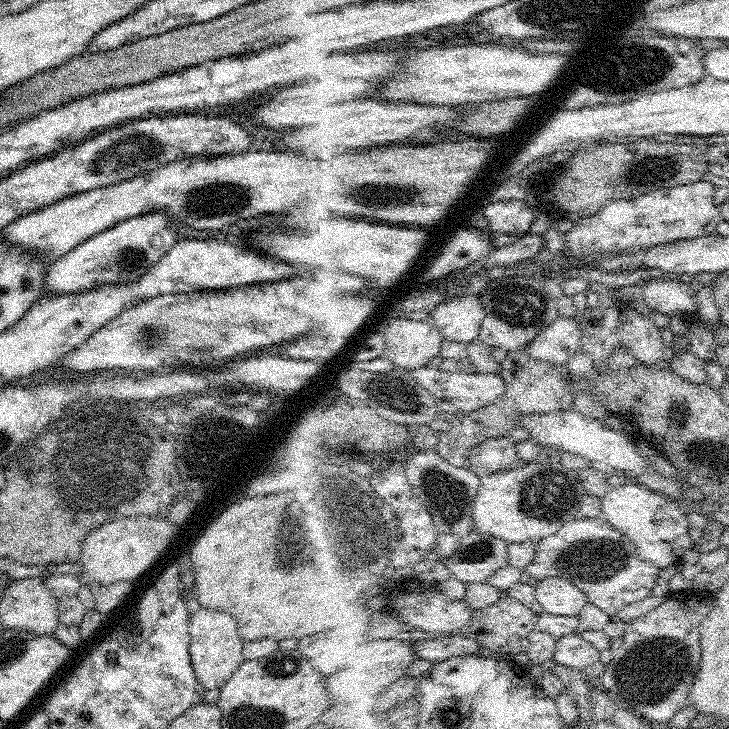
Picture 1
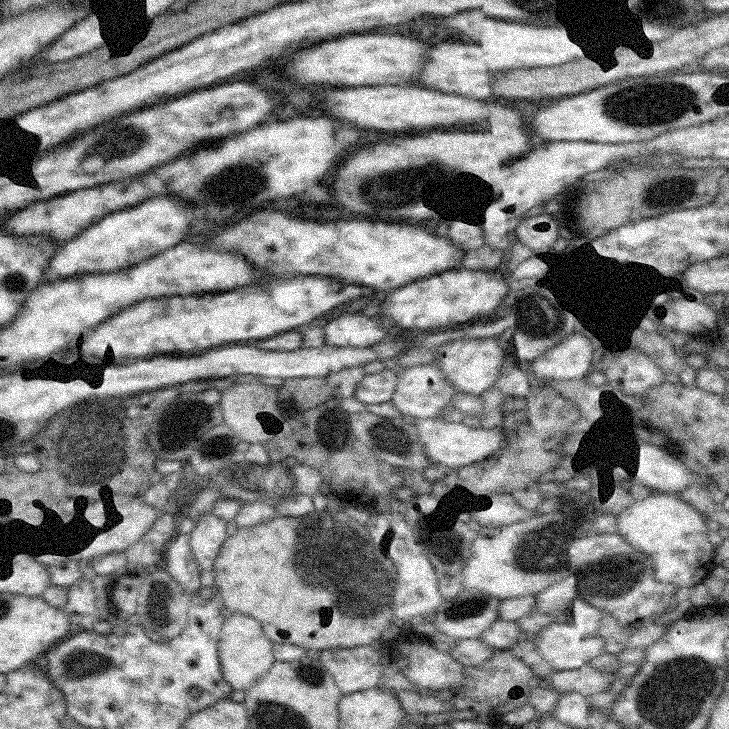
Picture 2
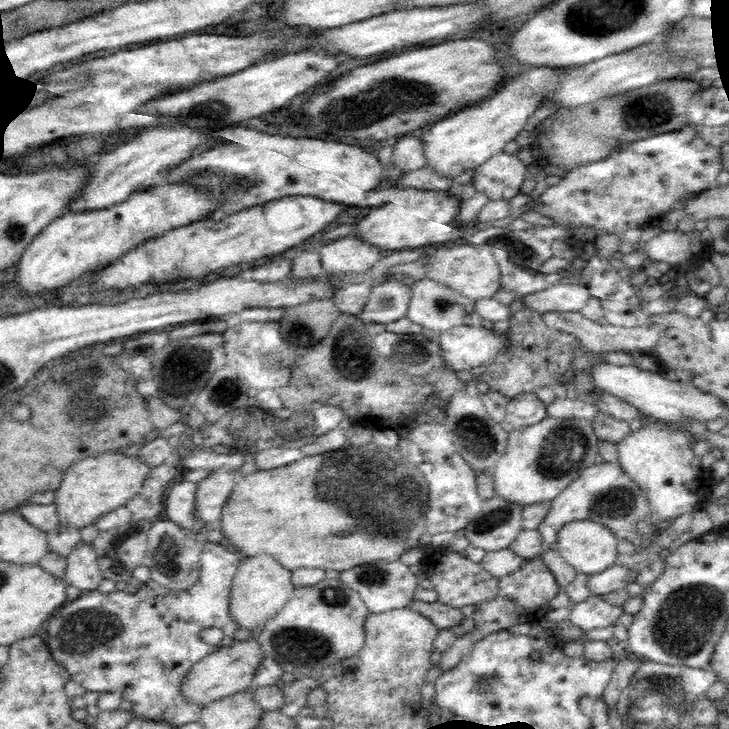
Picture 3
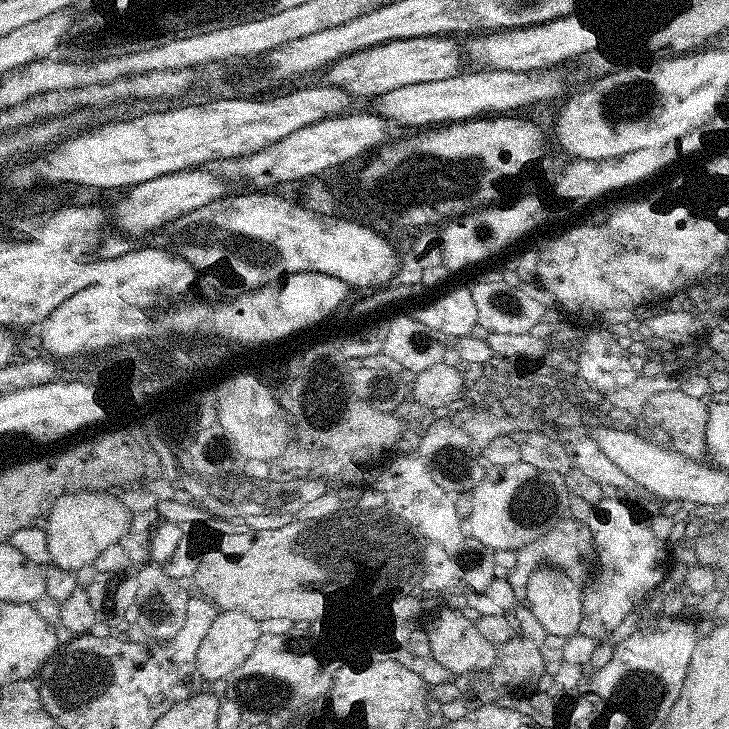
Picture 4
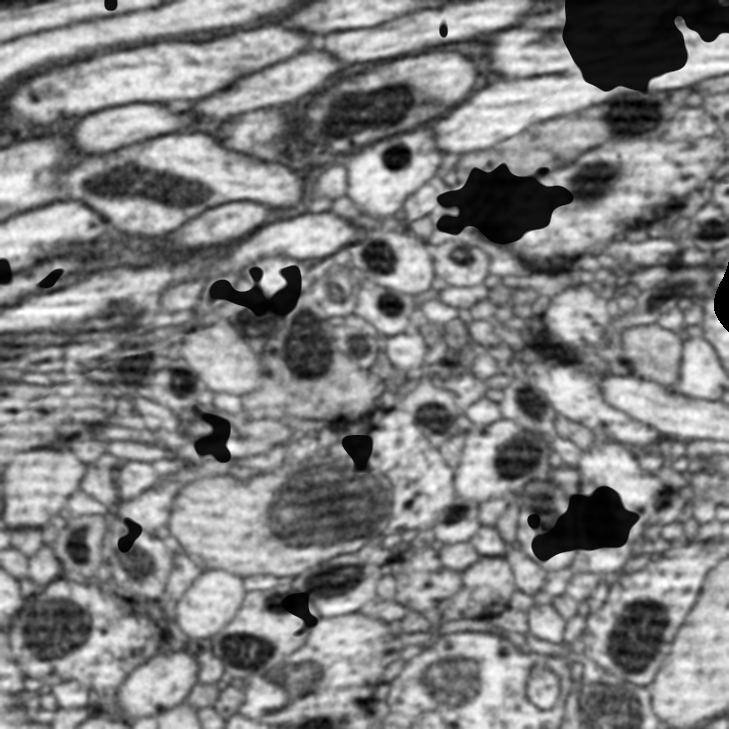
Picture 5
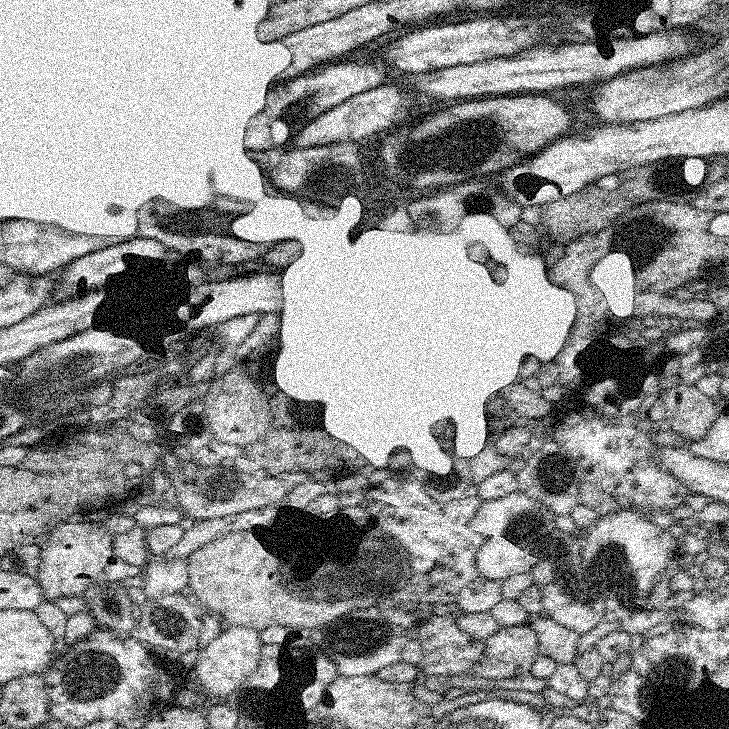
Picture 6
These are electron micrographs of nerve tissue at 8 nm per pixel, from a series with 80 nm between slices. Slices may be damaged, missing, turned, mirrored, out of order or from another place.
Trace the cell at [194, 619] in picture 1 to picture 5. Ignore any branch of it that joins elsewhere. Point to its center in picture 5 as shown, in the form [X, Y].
[214, 600]

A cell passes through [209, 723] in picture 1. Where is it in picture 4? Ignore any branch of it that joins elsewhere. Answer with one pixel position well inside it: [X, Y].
[193, 721]

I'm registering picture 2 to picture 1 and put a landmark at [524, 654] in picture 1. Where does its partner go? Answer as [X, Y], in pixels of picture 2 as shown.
[526, 715]

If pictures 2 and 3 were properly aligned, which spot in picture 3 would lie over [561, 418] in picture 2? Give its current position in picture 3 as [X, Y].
[569, 347]

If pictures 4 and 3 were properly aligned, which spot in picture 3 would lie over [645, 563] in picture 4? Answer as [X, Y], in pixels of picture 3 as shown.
[682, 486]

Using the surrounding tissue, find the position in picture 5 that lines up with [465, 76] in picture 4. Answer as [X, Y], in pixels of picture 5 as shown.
[386, 23]

